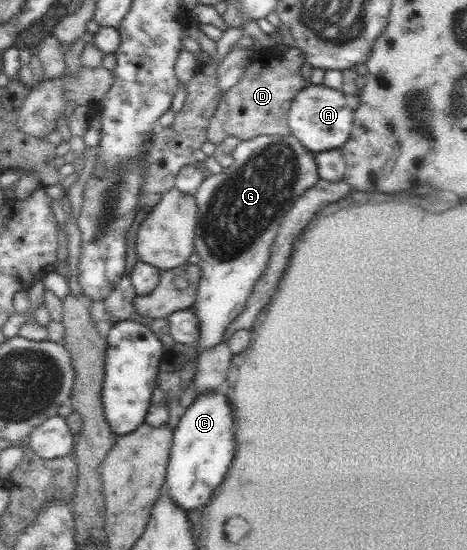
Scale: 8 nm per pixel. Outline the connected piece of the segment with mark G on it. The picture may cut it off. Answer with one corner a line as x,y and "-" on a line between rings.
260,135
247,141
242,140
233,155
234,164
222,169
222,173
218,175
211,174
205,177
201,187
198,187
193,196
198,205
194,249
200,256
197,266
201,273
198,293
193,305
196,309
196,317
200,321
200,338
198,338
200,344
195,348
198,355
204,349
216,347
224,338
226,327
242,313
256,280
260,280
262,272
266,272
272,242
278,234
278,228
282,225
284,216
320,179
315,153
301,145
300,141
292,135
287,137

